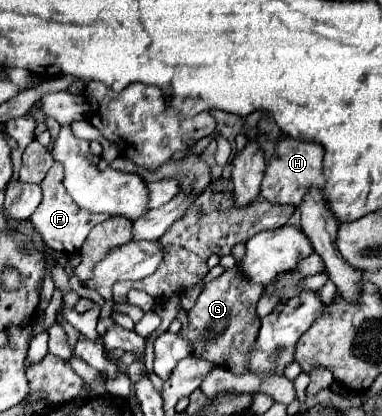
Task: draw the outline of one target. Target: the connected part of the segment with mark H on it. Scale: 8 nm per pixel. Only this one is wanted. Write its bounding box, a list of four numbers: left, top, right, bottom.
[261,138,323,206]

